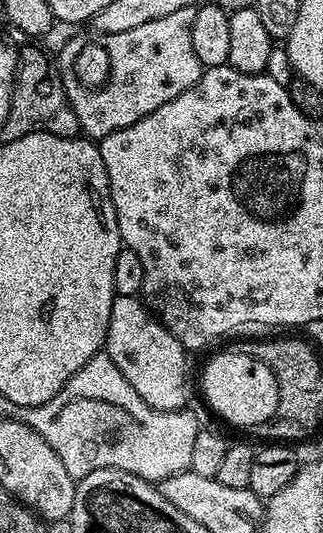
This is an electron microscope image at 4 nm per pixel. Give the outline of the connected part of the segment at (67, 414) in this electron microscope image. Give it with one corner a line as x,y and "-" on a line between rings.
104,350
95,353
87,366
80,368
66,382
63,390
55,394
55,398
28,409
27,422
45,439
47,446
59,454
59,462
67,466
67,474
71,474
74,481
82,480
87,474
104,468
130,472
150,482
160,482
180,472
188,472
195,434
199,430
199,423
189,410
164,412
149,406

